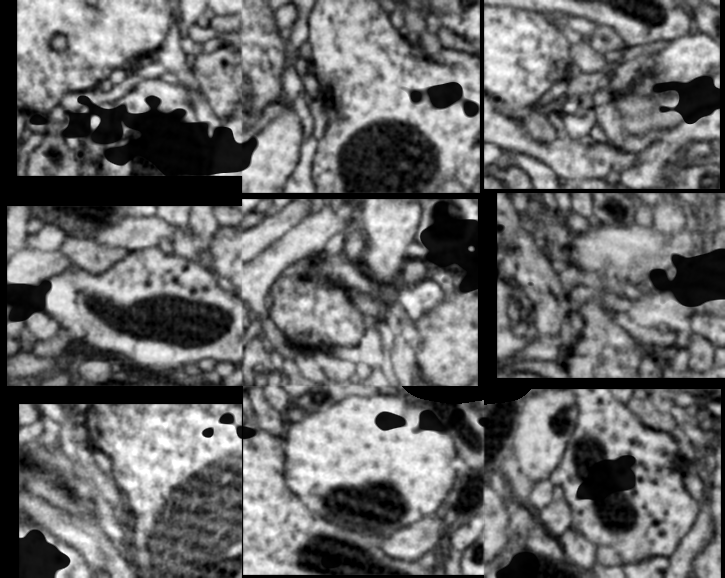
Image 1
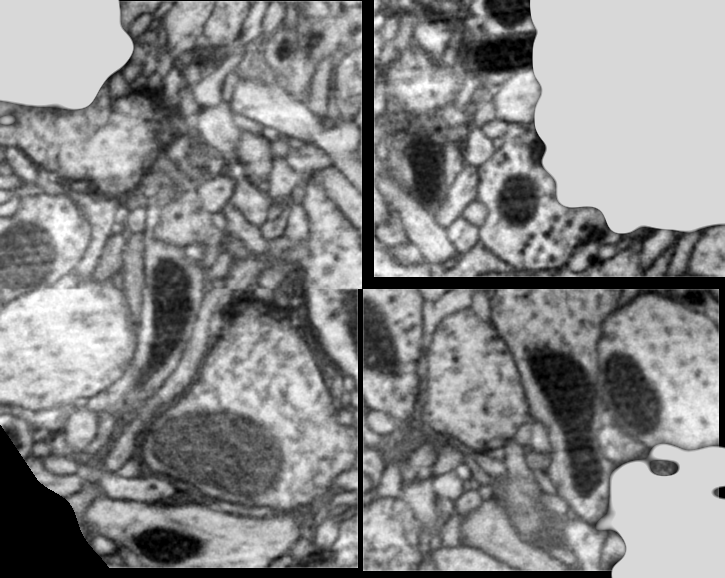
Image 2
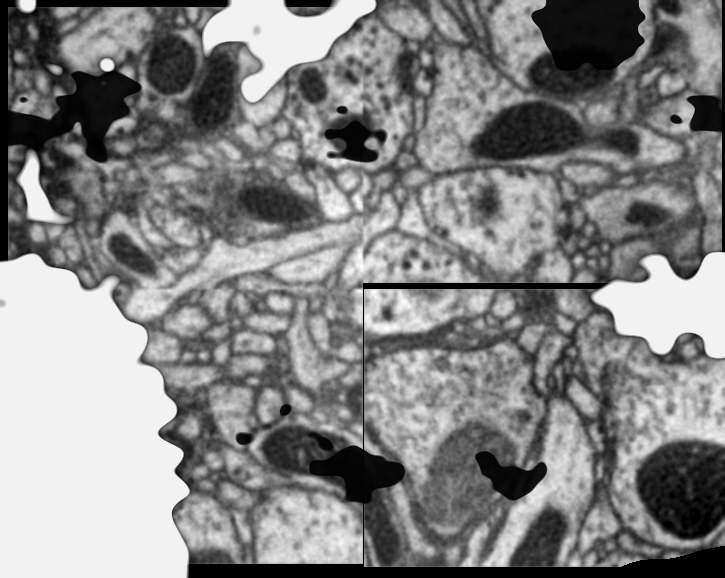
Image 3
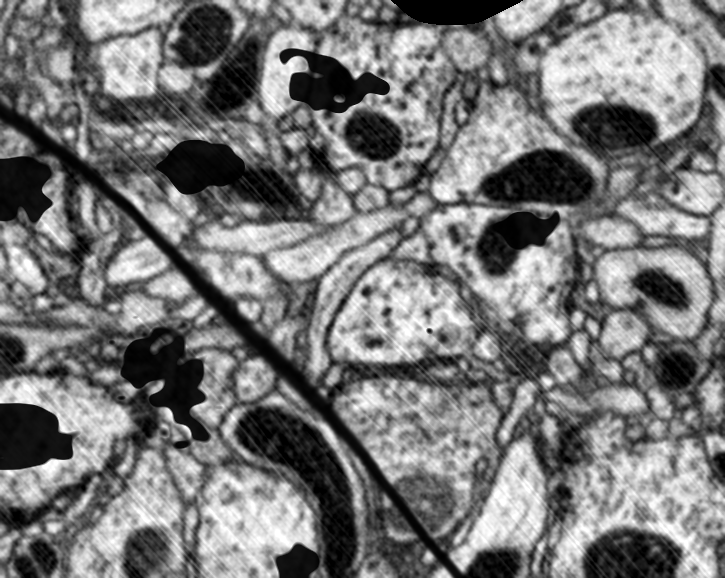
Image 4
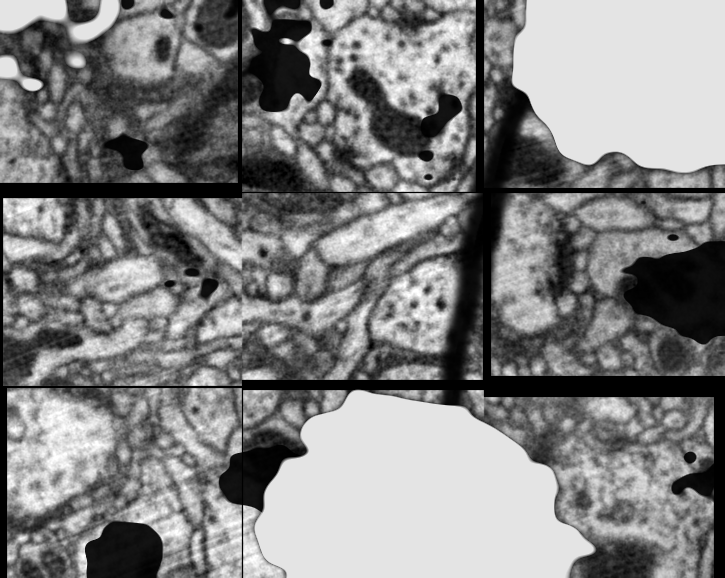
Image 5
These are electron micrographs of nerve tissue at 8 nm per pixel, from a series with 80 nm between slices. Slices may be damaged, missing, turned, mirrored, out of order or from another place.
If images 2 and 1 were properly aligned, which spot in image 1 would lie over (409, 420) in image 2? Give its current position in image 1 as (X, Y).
(502, 125)

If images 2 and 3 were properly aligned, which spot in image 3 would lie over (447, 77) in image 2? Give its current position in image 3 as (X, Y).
(214, 151)

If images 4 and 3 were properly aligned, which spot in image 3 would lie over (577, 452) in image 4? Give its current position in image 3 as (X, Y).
(611, 387)

